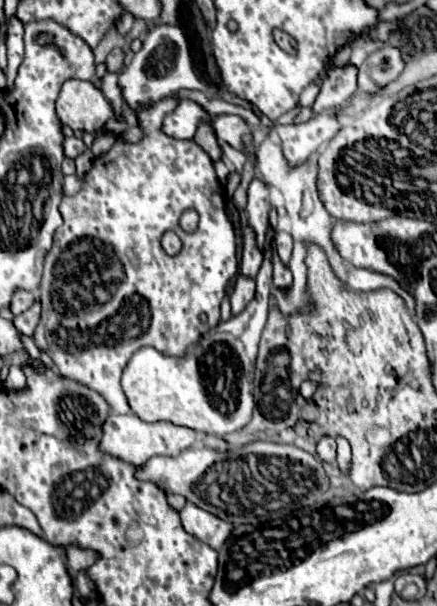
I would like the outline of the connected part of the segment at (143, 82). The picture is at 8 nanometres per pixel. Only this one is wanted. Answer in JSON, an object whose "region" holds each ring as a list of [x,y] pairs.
{"region":[[[164,23],[154,25],[146,33],[146,37],[142,41],[142,49],[138,53],[134,53],[130,65],[124,67],[124,73],[120,77],[120,85],[122,85],[124,101],[134,111],[138,109],[138,105],[160,101],[164,97],[174,95],[178,89],[200,89],[200,91],[204,91],[204,87],[206,87],[194,75],[190,45],[188,45],[188,39],[186,39],[182,27],[164,25]]]}

